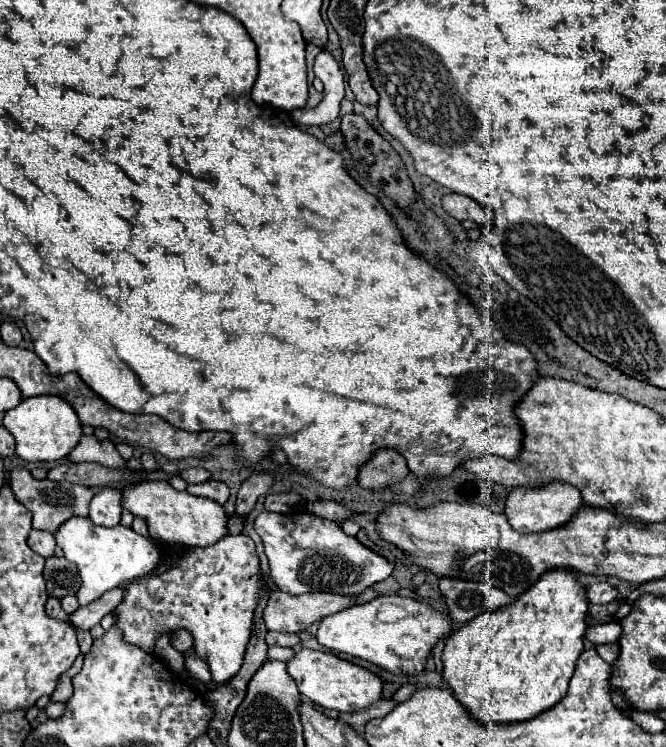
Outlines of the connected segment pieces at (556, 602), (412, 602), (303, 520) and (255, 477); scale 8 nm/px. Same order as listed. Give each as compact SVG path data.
M553 569L549 573L545 573L541 577L541 581L537 581L537 585L533 585L529 591L521 593L521 597L517 597L511 605L503 607L503 609L497 609L497 611L489 611L489 613L483 613L479 617L475 617L473 621L461 625L447 641L445 641L445 649L443 649L443 681L447 683L447 687L453 691L455 699L469 711L469 715L473 719L477 719L479 723L483 725L489 725L489 727L495 727L495 725L503 725L503 723L521 723L521 721L529 721L537 715L541 715L543 711L551 709L553 705L557 705L565 693L567 693L567 687L569 687L569 681L573 677L573 671L575 671L575 663L577 663L577 657L581 655L583 651L583 635L585 635L585 629L587 629L587 623L585 623L585 617L587 617L587 595L585 595L585 589L581 587L579 583L579 575L577 573L569 573L569 569Z
M381 595L365 605L353 605L321 619L317 641L329 651L365 659L393 675L415 677L425 669L427 657L437 641L449 637L453 627L455 623L449 613L441 613L425 601L401 595Z
M265 511L255 519L255 531L265 545L269 579L289 595L301 595L317 589L337 595L359 595L393 573L391 561L359 543L357 537L343 533L335 521L309 513L285 515Z
M253 473L253 475L241 485L241 489L239 489L235 513L245 519L245 517L253 511L257 499L259 499L263 493L269 491L271 483L273 483L273 475L271 475L271 473Z

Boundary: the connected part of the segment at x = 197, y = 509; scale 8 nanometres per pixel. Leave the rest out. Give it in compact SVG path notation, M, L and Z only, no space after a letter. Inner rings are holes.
M143 481L133 489L121 491L123 509L147 521L149 535L157 541L183 547L209 547L227 535L227 515L217 501L175 491L169 481Z

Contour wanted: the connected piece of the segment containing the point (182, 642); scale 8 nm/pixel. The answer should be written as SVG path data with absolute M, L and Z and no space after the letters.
M177 629L177 639L173 639L173 647L181 653L187 653L193 647L193 635L187 629Z

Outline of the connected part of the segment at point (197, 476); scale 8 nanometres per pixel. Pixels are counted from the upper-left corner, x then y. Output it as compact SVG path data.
M191 467L191 469L185 469L181 473L181 477L187 481L187 483L205 483L211 479L211 473L203 467Z

